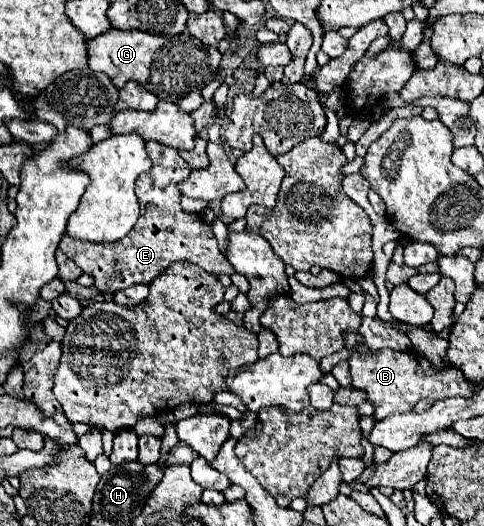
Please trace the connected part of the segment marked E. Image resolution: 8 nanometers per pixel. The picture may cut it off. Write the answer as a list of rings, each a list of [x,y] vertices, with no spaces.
[[[157,141],[147,143],[147,153],[153,167],[137,177],[135,193],[141,203],[141,215],[127,237],[115,243],[85,243],[73,241],[71,237],[63,235],[59,249],[71,261],[75,261],[83,269],[83,273],[89,273],[95,279],[93,285],[101,293],[117,293],[119,289],[127,289],[137,283],[149,285],[159,273],[163,273],[173,261],[179,259],[191,261],[213,275],[233,275],[235,269],[227,261],[227,257],[221,255],[211,227],[207,227],[201,215],[181,209],[181,193],[177,189],[177,183],[189,177],[189,165],[185,165],[183,157],[173,147],[159,145]]]

